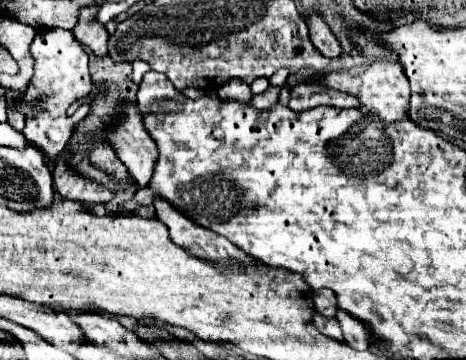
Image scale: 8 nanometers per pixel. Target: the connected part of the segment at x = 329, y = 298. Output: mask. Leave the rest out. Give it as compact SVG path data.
M322 288L322 290L316 290L314 292L314 310L322 316L336 316L336 298L334 294L328 290L328 288Z

